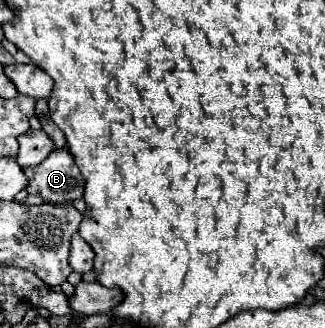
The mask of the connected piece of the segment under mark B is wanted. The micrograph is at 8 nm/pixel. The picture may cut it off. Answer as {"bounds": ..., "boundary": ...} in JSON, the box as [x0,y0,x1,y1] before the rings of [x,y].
{"bounds":[27,147,83,203],"boundary":[[[67,147],[53,151],[45,161],[27,167],[27,191],[41,195],[49,203],[71,203],[83,197],[83,175]]]}

